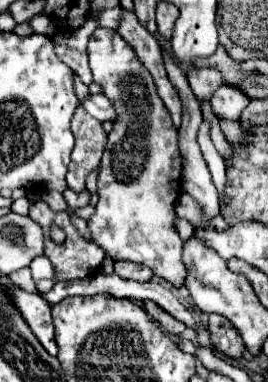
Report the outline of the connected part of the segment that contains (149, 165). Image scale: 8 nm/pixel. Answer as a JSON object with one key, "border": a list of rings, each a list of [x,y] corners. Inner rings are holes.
{"border":[[[97,28],[87,46],[89,52],[89,66],[93,70],[93,80],[105,90],[105,96],[113,102],[115,110],[119,112],[119,122],[113,124],[109,134],[109,142],[105,146],[105,154],[101,160],[101,172],[97,178],[97,194],[99,202],[95,206],[95,214],[89,218],[91,242],[107,252],[113,260],[131,260],[137,264],[145,264],[157,278],[167,280],[171,286],[181,288],[185,286],[187,268],[181,258],[183,240],[173,230],[175,218],[175,200],[179,198],[179,180],[181,180],[181,158],[177,148],[177,128],[163,106],[155,84],[151,82],[151,74],[143,70],[139,58],[123,38],[109,30]]]}

